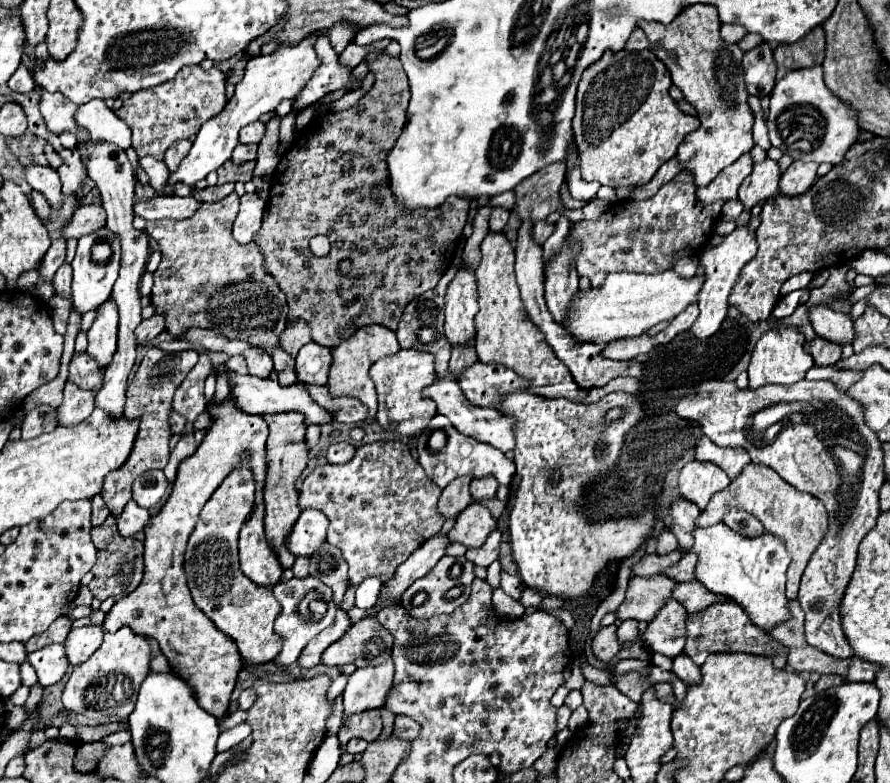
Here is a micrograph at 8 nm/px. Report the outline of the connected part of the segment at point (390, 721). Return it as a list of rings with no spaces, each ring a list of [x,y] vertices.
[[[382,707],[380,712],[383,721],[383,730],[377,741],[385,740],[392,734],[395,719],[395,715],[390,710],[386,709],[386,707]]]

